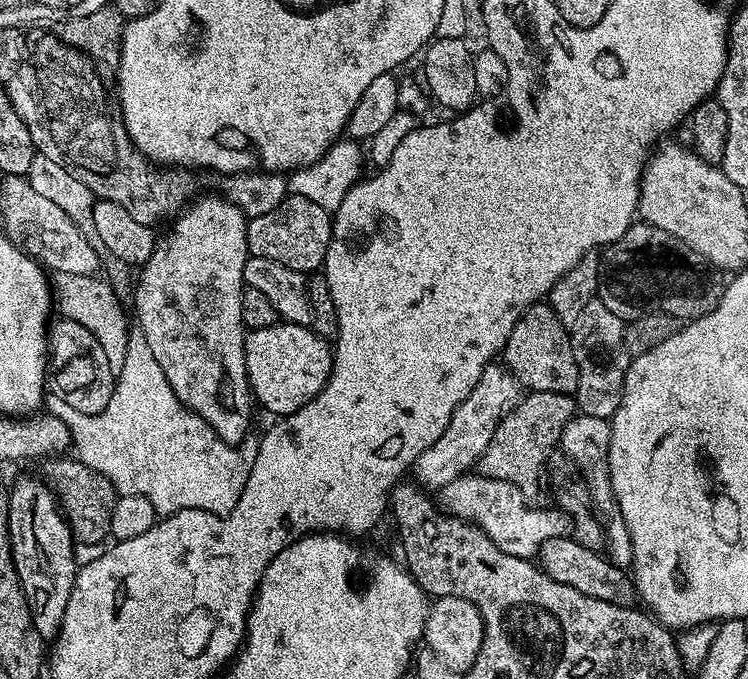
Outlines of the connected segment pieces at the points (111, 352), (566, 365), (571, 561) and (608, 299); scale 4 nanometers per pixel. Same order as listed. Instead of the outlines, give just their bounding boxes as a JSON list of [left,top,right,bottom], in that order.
[[52,272,130,375],[502,302,578,394],[538,535,637,606],[598,222,725,322]]

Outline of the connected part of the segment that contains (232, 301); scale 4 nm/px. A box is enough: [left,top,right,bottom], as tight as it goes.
[136,194,254,445]

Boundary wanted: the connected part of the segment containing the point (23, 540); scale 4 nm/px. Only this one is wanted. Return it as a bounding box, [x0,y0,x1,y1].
[8,479,78,642]

